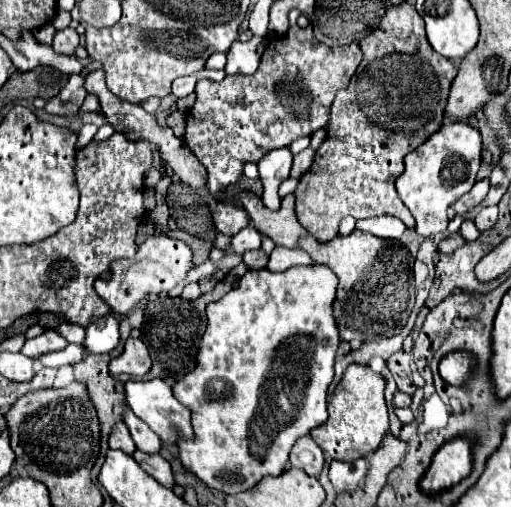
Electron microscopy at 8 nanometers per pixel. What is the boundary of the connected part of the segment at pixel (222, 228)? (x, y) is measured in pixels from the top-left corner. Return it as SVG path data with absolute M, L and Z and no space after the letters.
M218 203L212 211L212 217L214 217L214 225L220 233L232 237L236 235L238 231L242 231L250 219L248 219L248 213L242 209L242 207L236 207L236 205L226 205L226 203Z

